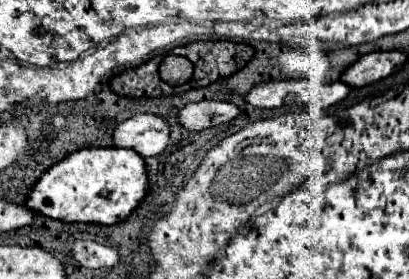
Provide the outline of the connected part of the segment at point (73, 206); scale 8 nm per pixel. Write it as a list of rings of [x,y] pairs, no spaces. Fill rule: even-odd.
[[[84,148],[50,166],[28,192],[30,210],[60,220],[86,224],[118,224],[142,202],[148,190],[146,166],[140,154],[128,148]]]

